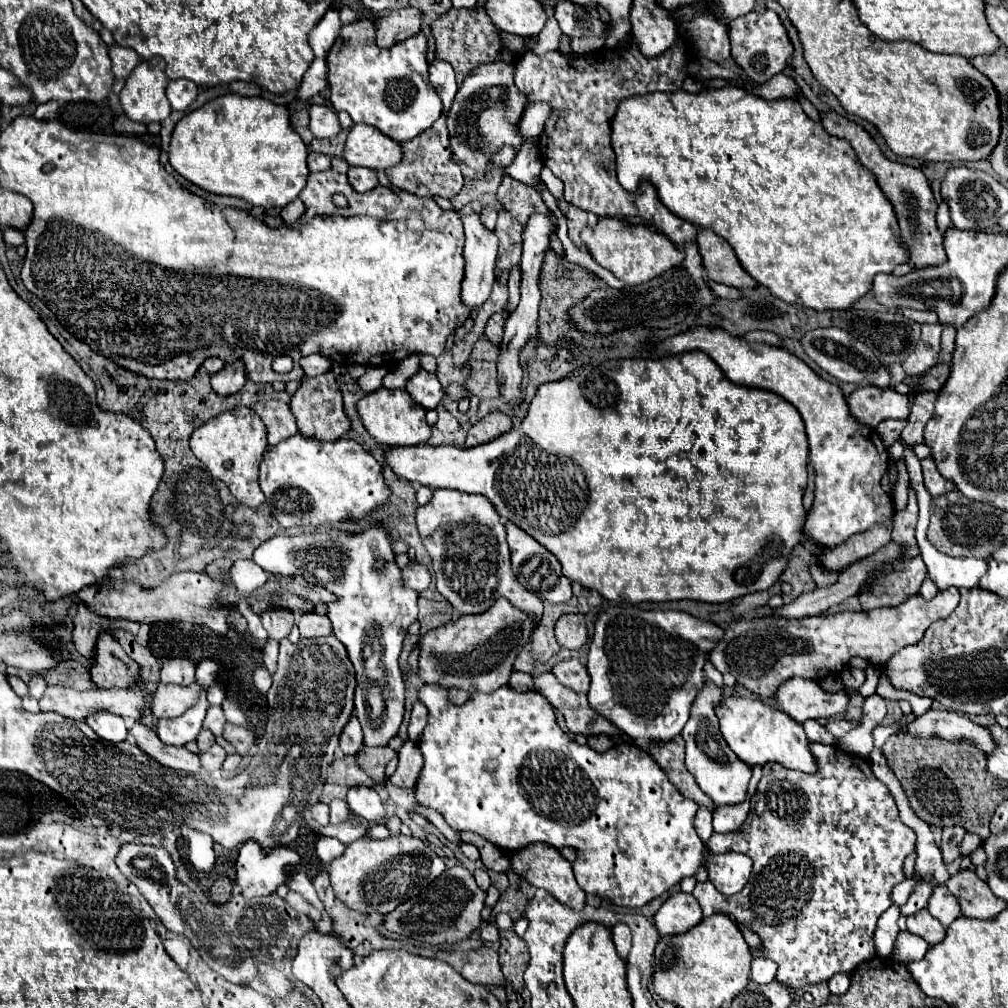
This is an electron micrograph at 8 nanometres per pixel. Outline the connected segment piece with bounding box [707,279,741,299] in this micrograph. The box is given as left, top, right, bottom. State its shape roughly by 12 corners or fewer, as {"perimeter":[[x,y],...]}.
{"perimeter":[[713,282],[707,284],[716,295],[736,299],[741,295],[737,289]]}

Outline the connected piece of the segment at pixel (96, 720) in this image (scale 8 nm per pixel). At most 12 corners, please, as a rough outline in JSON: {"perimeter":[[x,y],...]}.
{"perimeter":[[99,711],[85,721],[103,741],[127,739],[119,715]]}

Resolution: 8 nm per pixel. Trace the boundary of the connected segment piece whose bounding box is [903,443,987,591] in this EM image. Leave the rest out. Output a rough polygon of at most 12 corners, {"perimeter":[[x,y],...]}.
{"perimeter":[[905,447],[909,483],[919,503],[917,543],[939,591],[975,587],[987,563],[955,559],[927,539],[931,495],[917,455]]}

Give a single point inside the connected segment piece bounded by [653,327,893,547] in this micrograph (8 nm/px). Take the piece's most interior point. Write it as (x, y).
(849, 459)

